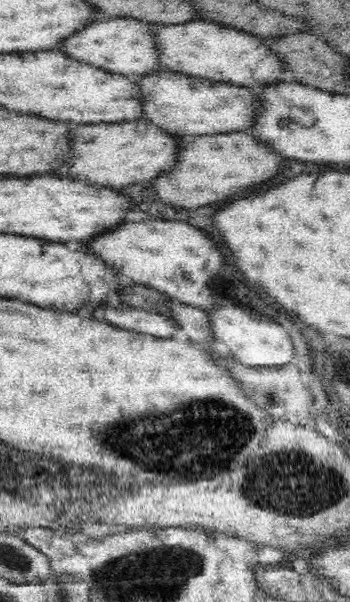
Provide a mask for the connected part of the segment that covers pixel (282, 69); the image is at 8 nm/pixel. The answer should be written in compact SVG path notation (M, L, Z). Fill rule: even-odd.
M206 19L183 24L158 25L157 30L158 44L161 46L161 65L169 70L237 84L251 90L293 80L288 63L276 54L268 38L254 36L249 32Z

